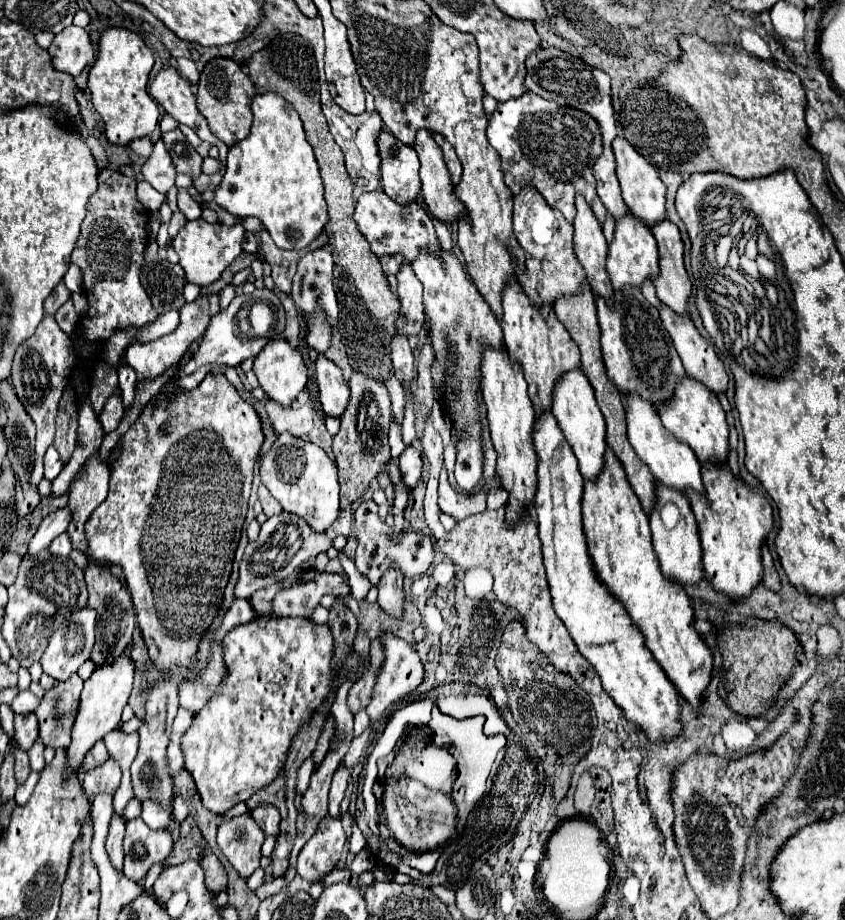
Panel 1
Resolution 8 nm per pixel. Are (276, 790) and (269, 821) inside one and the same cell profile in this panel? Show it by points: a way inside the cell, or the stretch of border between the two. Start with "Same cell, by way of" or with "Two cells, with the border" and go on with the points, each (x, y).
Two cells, with the border (250, 812), (253, 812), (257, 807), (266, 804), (272, 805), (273, 807), (276, 807), (279, 810), (282, 819)

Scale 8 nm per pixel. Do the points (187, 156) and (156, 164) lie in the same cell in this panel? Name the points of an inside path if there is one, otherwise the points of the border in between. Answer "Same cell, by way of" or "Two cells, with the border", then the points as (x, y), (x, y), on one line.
Two cells, with the border (161, 139), (175, 164), (178, 174)

